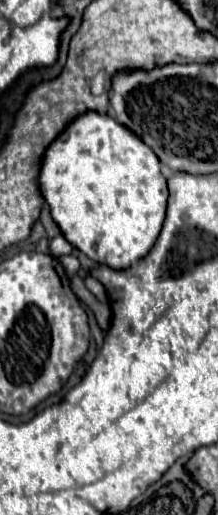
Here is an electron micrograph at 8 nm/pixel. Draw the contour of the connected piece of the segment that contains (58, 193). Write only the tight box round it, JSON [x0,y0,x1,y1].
[39,111,169,269]

